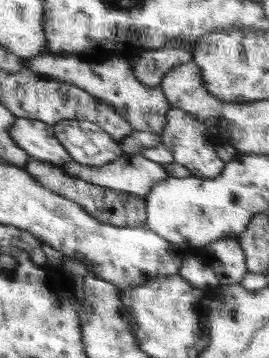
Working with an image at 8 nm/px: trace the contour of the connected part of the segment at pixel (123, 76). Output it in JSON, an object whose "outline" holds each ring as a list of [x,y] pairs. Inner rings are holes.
{"outline":[[[45,52],[39,56],[23,58],[25,68],[45,78],[69,82],[82,88],[89,95],[108,102],[121,115],[133,131],[147,131],[161,135],[166,123],[166,114],[171,106],[160,88],[146,88],[137,81],[129,58],[115,55],[106,60],[86,61],[76,55],[53,55]]]}

